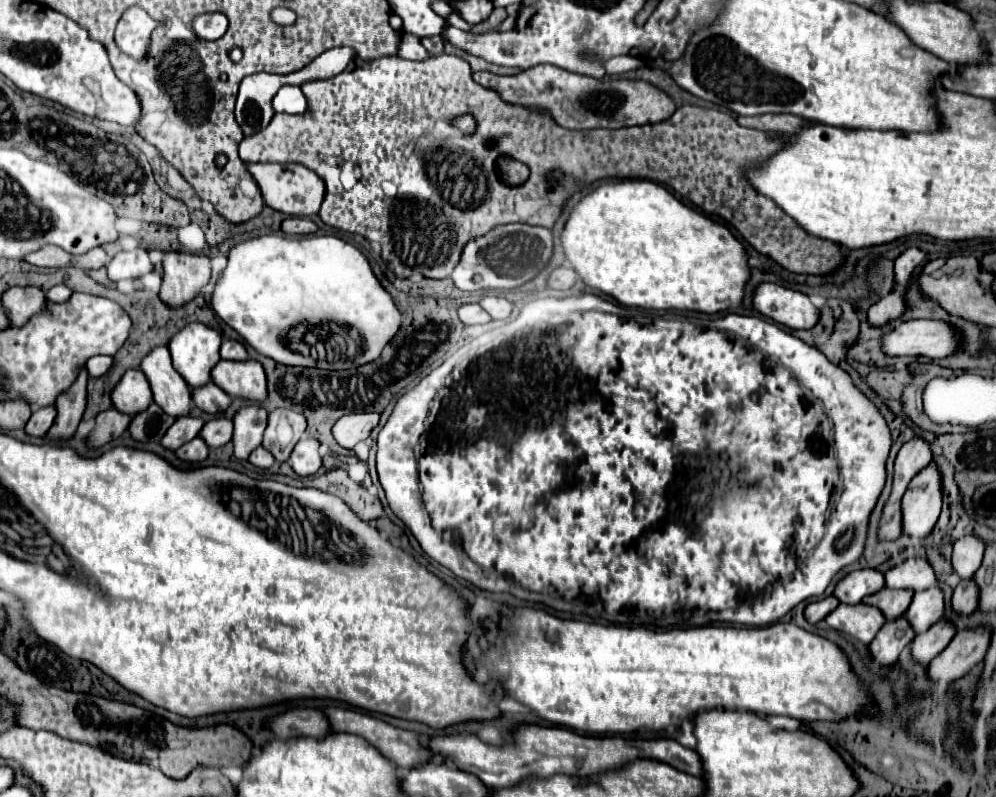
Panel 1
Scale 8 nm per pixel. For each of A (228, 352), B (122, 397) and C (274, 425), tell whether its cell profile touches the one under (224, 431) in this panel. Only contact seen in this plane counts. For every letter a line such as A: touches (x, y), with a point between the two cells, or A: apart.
A: apart
B: apart
C: apart

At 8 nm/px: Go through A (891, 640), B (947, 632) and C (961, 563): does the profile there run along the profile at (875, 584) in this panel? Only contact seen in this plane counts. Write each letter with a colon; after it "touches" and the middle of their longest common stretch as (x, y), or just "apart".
A: apart
B: apart
C: apart

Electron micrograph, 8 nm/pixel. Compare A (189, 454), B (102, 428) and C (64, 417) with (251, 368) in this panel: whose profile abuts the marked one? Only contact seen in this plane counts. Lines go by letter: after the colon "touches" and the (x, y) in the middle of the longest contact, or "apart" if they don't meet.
A: apart
B: apart
C: apart

